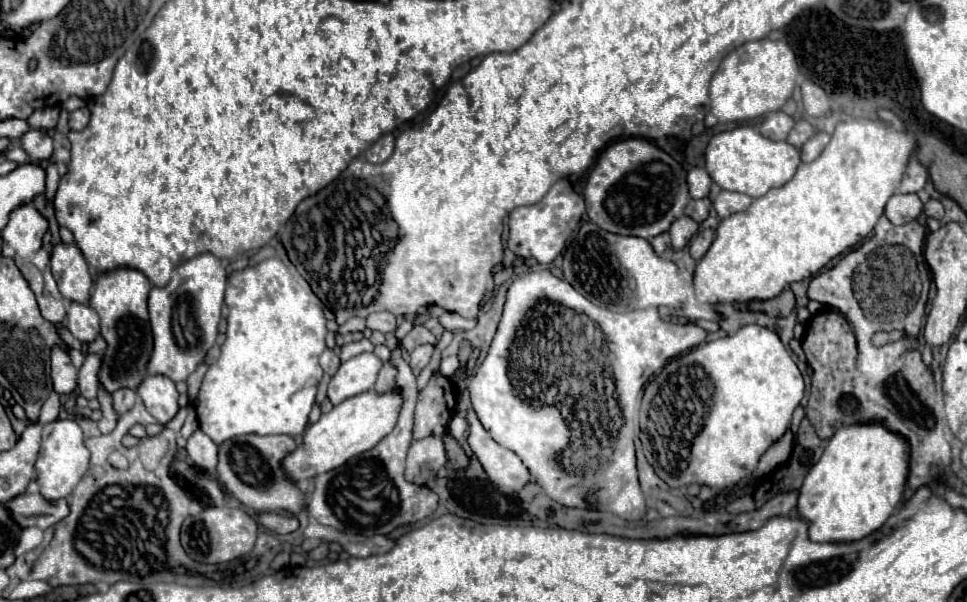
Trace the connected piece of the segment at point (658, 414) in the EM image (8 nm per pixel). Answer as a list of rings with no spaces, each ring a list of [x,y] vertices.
[[[751,324],[731,336],[701,344],[699,348],[667,362],[645,388],[641,402],[641,432],[647,434],[659,466],[689,464],[695,484],[725,490],[751,476],[759,458],[789,430],[791,416],[803,396],[803,374],[781,338],[765,326]]]

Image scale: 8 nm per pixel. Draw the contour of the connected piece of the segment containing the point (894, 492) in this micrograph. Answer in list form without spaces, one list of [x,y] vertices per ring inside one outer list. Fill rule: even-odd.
[[[855,424],[835,432],[799,490],[797,512],[809,524],[811,542],[855,542],[879,530],[901,500],[909,468],[909,444],[881,424]]]

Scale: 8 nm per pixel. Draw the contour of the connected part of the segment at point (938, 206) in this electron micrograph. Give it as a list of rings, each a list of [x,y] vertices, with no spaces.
[[[931,198],[931,200],[925,204],[925,214],[927,214],[927,216],[931,216],[931,218],[941,220],[941,218],[945,216],[945,208],[943,208],[943,204],[941,204],[939,200]]]

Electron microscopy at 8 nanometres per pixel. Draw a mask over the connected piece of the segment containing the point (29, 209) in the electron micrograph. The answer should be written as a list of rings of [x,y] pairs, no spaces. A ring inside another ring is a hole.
[[[21,206],[11,212],[9,224],[3,228],[1,238],[25,260],[31,260],[41,248],[41,238],[47,230],[47,220],[35,206]]]

